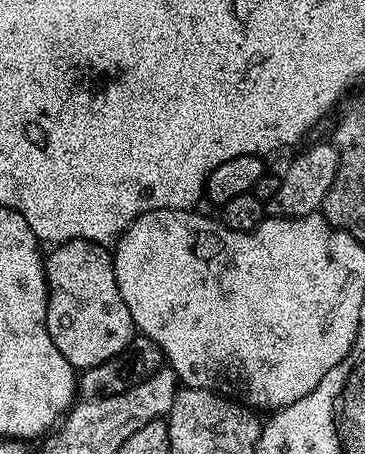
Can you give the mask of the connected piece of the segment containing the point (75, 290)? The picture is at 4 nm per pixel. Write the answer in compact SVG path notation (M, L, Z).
M68 240L64 244L55 245L47 253L44 262L44 274L48 282L48 309L44 325L48 327L54 346L70 362L73 369L93 368L127 348L134 335L134 325L130 318L130 310L126 310L126 302L122 302L122 294L116 281L116 261L113 253L103 244L95 244L89 240Z

